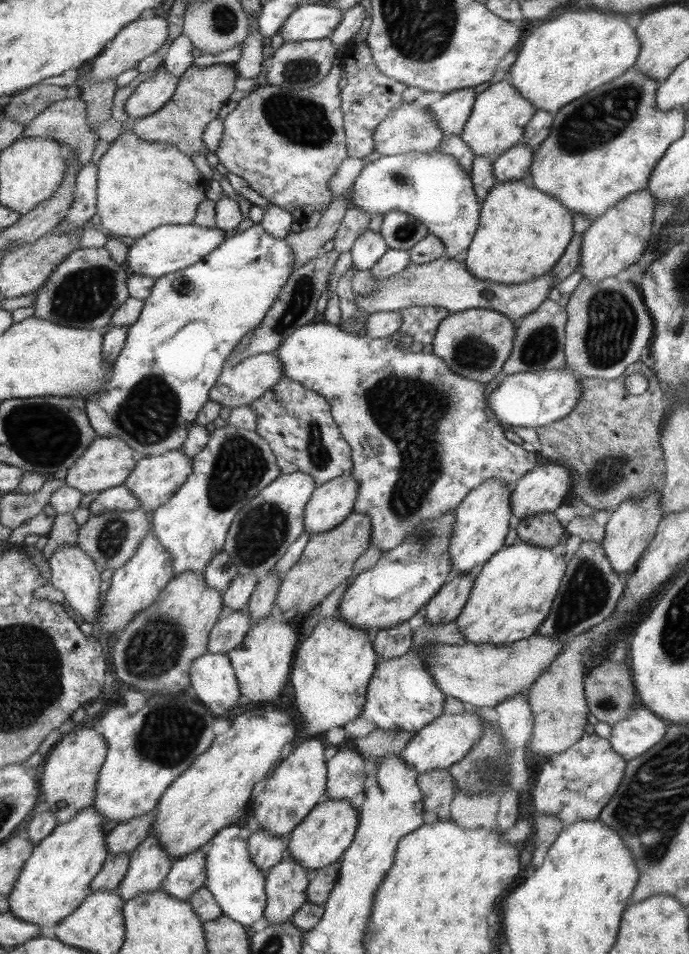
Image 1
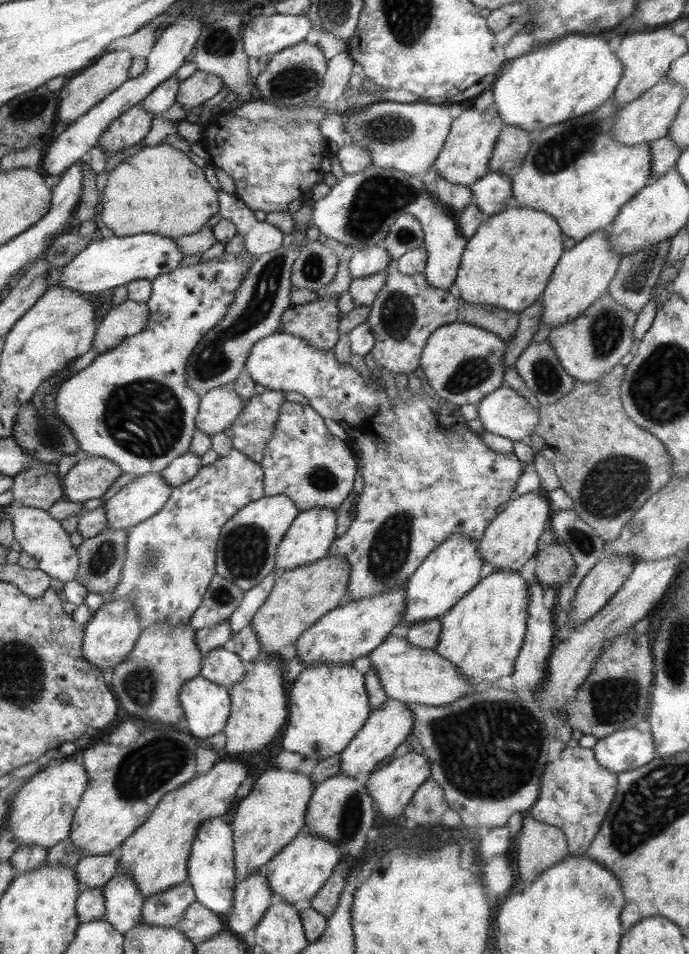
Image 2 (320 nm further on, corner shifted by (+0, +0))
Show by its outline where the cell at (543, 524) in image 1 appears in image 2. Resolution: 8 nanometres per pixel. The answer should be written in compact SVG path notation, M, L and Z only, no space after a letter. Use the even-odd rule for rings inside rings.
M555 541L548 547L545 547L536 559L535 578L541 583L543 588L553 588L558 590L565 582L568 582L575 573L575 560L572 553L561 542Z

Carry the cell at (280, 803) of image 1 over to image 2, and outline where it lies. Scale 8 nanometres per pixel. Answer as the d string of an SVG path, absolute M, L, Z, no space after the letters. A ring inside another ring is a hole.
M272 769L264 772L253 784L250 793L240 799L232 820L236 881L256 873L304 831L305 816L315 783L306 774L295 770Z

